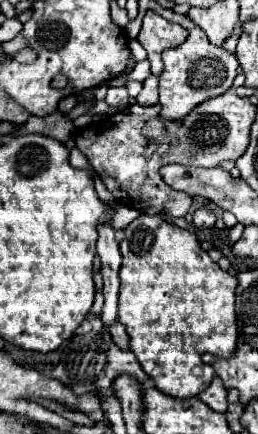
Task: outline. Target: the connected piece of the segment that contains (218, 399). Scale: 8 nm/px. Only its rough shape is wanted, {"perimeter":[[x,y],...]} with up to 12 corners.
{"perimeter":[[216,376],[198,398],[216,412],[226,412],[226,388]]}

